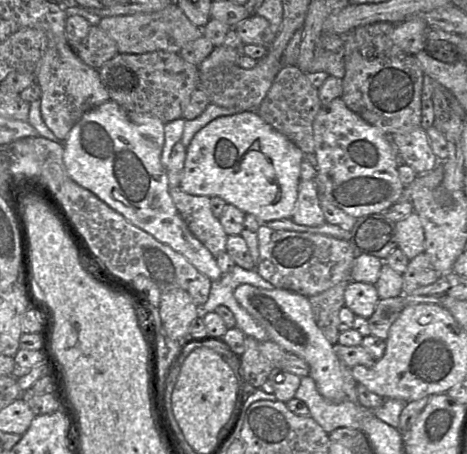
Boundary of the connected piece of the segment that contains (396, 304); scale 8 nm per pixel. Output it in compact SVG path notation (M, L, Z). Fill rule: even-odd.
M403 294L380 299L373 314L367 319L369 334L386 339L393 322L406 307Z

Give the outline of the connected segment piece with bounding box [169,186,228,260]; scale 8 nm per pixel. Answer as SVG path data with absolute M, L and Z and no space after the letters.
M179 186L170 188L169 193L175 207L186 222L189 230L217 260L217 256L226 250L228 235L225 233L219 218L215 217L211 211L211 197L187 194L182 191Z

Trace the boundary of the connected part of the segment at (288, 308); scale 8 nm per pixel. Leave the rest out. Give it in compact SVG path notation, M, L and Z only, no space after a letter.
M250 284L239 285L234 291L234 296L266 331L270 340L307 362L308 375L315 381L318 392L326 400L333 403L348 400L343 387L341 364L335 353L335 345L333 346L325 338L317 326L308 297L281 288L267 290Z

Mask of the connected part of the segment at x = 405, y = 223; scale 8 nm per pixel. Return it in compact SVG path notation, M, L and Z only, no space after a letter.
M412 212L407 217L395 223L396 243L408 259L413 259L416 255L425 250L424 229L419 215Z

